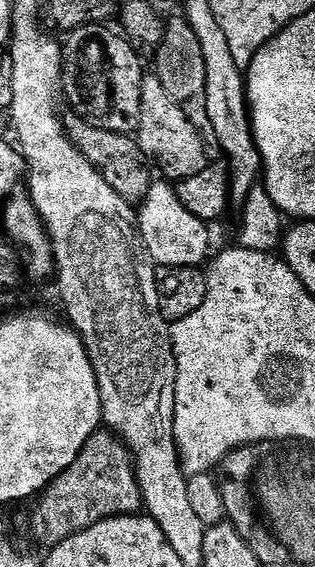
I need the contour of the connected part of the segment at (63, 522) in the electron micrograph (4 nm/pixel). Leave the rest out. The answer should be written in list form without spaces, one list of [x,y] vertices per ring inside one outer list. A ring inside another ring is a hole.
[[[100,429],[80,449],[76,461],[37,496],[34,507],[34,539],[52,549],[68,537],[118,515],[137,515],[143,510],[142,494],[134,472],[134,457],[125,443],[109,429]]]

